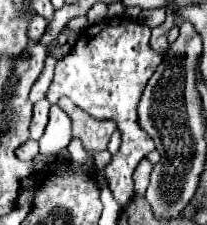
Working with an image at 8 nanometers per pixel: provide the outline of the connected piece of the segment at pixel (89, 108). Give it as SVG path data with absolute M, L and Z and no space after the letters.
M107 17L81 32L79 40L73 46L71 56L57 62L57 74L51 82L51 100L55 102L61 96L69 96L71 100L77 102L79 108L83 108L91 116L115 120L118 124L121 132L121 148L105 166L103 174L119 206L123 208L133 196L133 170L149 152L155 149L153 139L137 124L137 107L147 80L151 78L155 68L161 64L161 58L165 56L151 48L151 28L147 24L119 17L111 19Z

